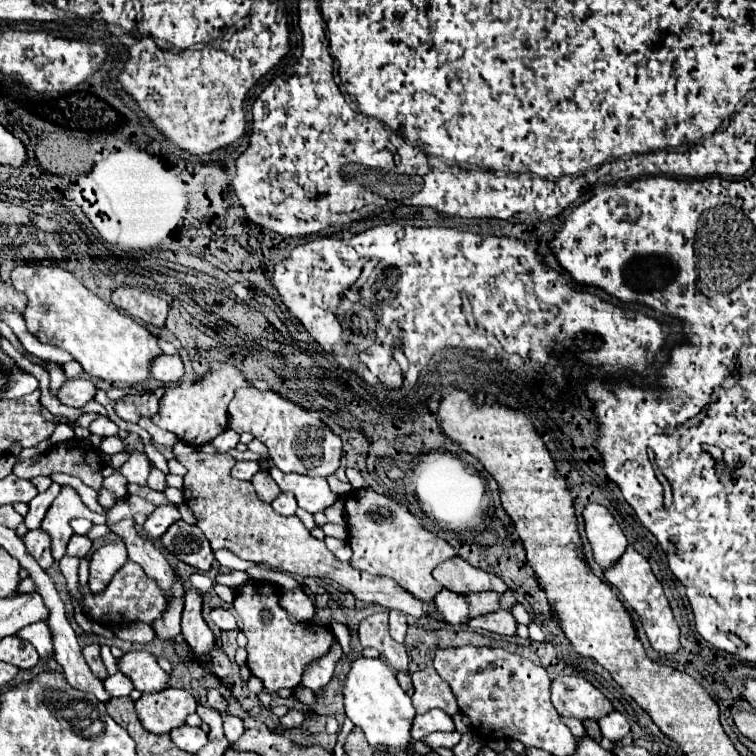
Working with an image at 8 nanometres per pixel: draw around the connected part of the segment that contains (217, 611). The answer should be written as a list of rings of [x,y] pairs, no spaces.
[[[214,608],[214,610],[210,612],[210,618],[212,618],[212,620],[214,620],[214,624],[216,624],[218,628],[222,628],[222,630],[238,628],[236,618],[234,618],[234,616],[232,616],[232,612],[230,612],[230,610],[226,610],[226,608]]]

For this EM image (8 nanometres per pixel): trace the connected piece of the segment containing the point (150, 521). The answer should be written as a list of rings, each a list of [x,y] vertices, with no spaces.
[[[158,506],[144,522],[142,530],[148,538],[160,538],[168,526],[172,524],[172,520],[180,520],[180,512],[174,506]]]

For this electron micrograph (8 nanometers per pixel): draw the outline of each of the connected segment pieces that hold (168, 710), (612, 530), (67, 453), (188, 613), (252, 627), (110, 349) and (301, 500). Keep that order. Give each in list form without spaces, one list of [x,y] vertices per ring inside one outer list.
[[[164,688],[160,692],[142,694],[134,708],[140,716],[140,724],[152,734],[168,734],[182,726],[186,716],[196,712],[196,698],[188,690]]]
[[[588,504],[582,512],[584,516],[584,528],[586,538],[592,544],[594,560],[602,570],[612,568],[620,556],[626,552],[626,536],[620,530],[614,516],[608,512],[608,508],[600,504]]]
[[[72,438],[68,442],[60,442],[60,444],[54,444],[52,448],[48,448],[44,454],[40,454],[38,458],[28,458],[28,460],[18,460],[12,468],[12,474],[16,474],[18,478],[24,478],[24,480],[32,480],[36,476],[52,476],[52,474],[58,474],[58,472],[66,472],[70,476],[76,476],[80,478],[86,486],[94,488],[94,490],[100,490],[102,488],[102,480],[104,476],[100,474],[104,468],[102,464],[102,454],[98,448],[94,448],[92,444],[84,442],[84,440],[78,440],[78,438]]]
[[[186,592],[184,596],[184,612],[182,612],[182,636],[190,644],[190,648],[202,658],[202,662],[208,666],[210,654],[216,638],[208,624],[202,618],[202,594],[200,592]]]
[[[250,580],[242,584],[238,590],[250,590],[250,592],[236,594],[232,602],[232,606],[236,608],[242,620],[242,632],[248,638],[246,666],[256,678],[264,682],[264,688],[268,692],[276,692],[280,688],[294,690],[302,682],[304,670],[314,660],[326,656],[332,650],[332,646],[338,644],[336,636],[326,626],[290,622],[288,614],[278,604],[278,588],[274,588],[274,584],[268,584],[268,582],[256,584],[256,580]]]
[[[24,264],[16,266],[12,272],[12,286],[18,292],[28,296],[28,306],[24,312],[24,320],[28,330],[44,344],[52,344],[72,354],[76,362],[82,364],[84,372],[90,376],[102,378],[106,382],[126,382],[136,384],[150,378],[150,362],[152,358],[160,356],[162,350],[156,342],[144,342],[144,326],[132,320],[128,314],[120,312],[118,308],[110,308],[102,298],[82,286],[76,276],[60,266],[44,266],[44,264]]]
[[[272,466],[270,476],[280,486],[282,492],[292,492],[298,500],[298,506],[316,514],[334,504],[336,494],[328,488],[326,478],[308,478],[300,474],[284,474],[280,468]]]

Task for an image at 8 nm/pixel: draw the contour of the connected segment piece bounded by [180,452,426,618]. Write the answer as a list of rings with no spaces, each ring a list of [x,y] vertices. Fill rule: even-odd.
[[[192,452],[190,456],[182,456],[180,462],[188,468],[186,476],[184,476],[184,504],[188,504],[188,508],[194,512],[194,516],[198,518],[198,526],[200,530],[204,532],[204,536],[210,540],[210,546],[212,550],[220,550],[220,548],[226,548],[230,550],[232,554],[236,554],[238,558],[242,560],[250,560],[254,564],[260,564],[260,566],[266,566],[266,568],[272,568],[272,570],[280,570],[280,572],[286,572],[294,578],[330,578],[334,582],[338,582],[344,590],[352,592],[356,600],[362,600],[362,602],[368,602],[368,604],[380,604],[388,610],[400,610],[408,616],[414,616],[414,618],[422,618],[426,612],[422,610],[422,602],[408,596],[408,592],[404,592],[392,578],[386,578],[386,576],[368,576],[366,572],[360,572],[360,570],[354,570],[350,564],[340,564],[332,552],[326,548],[324,542],[316,540],[310,536],[310,532],[304,528],[304,524],[296,518],[296,516],[280,516],[276,514],[270,504],[258,500],[254,488],[250,482],[242,482],[242,480],[236,480],[230,476],[230,470],[234,466],[234,458],[230,454],[204,454],[204,452]]]

